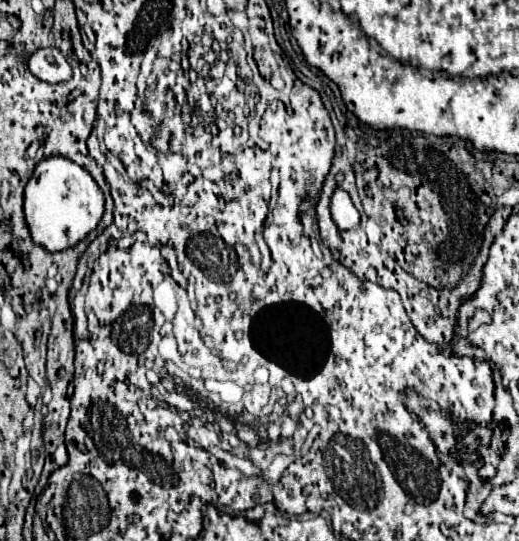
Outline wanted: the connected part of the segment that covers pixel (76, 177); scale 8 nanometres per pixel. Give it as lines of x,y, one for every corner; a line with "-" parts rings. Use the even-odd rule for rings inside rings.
63,157
43,159
25,187
25,219
33,241
49,253
65,251
85,239
101,221
105,201
93,177

